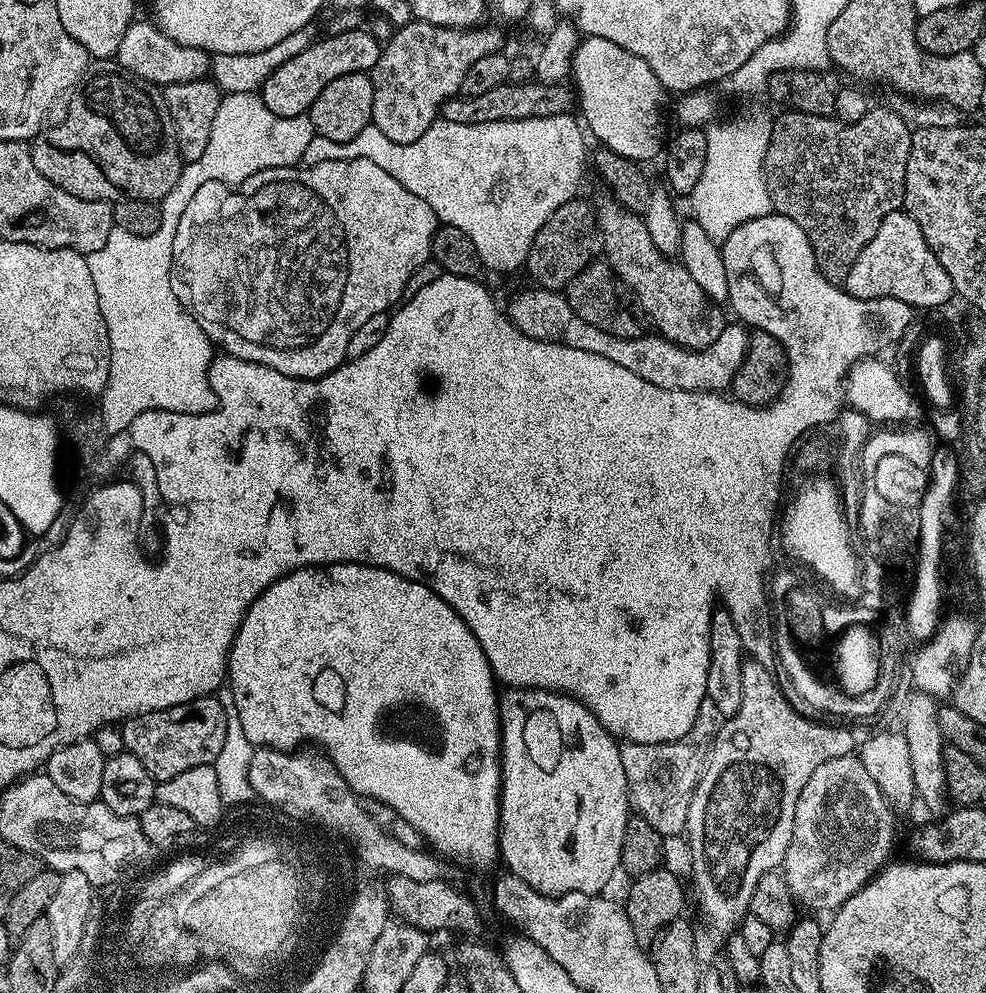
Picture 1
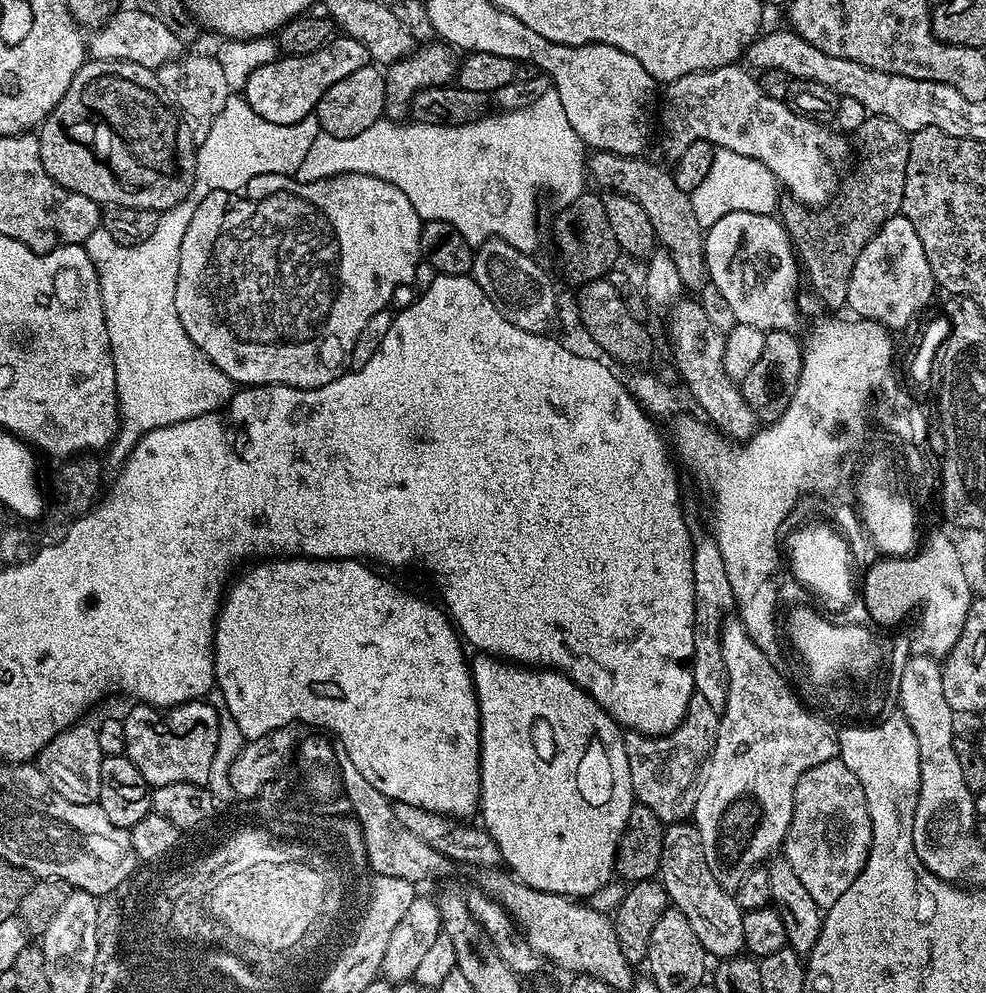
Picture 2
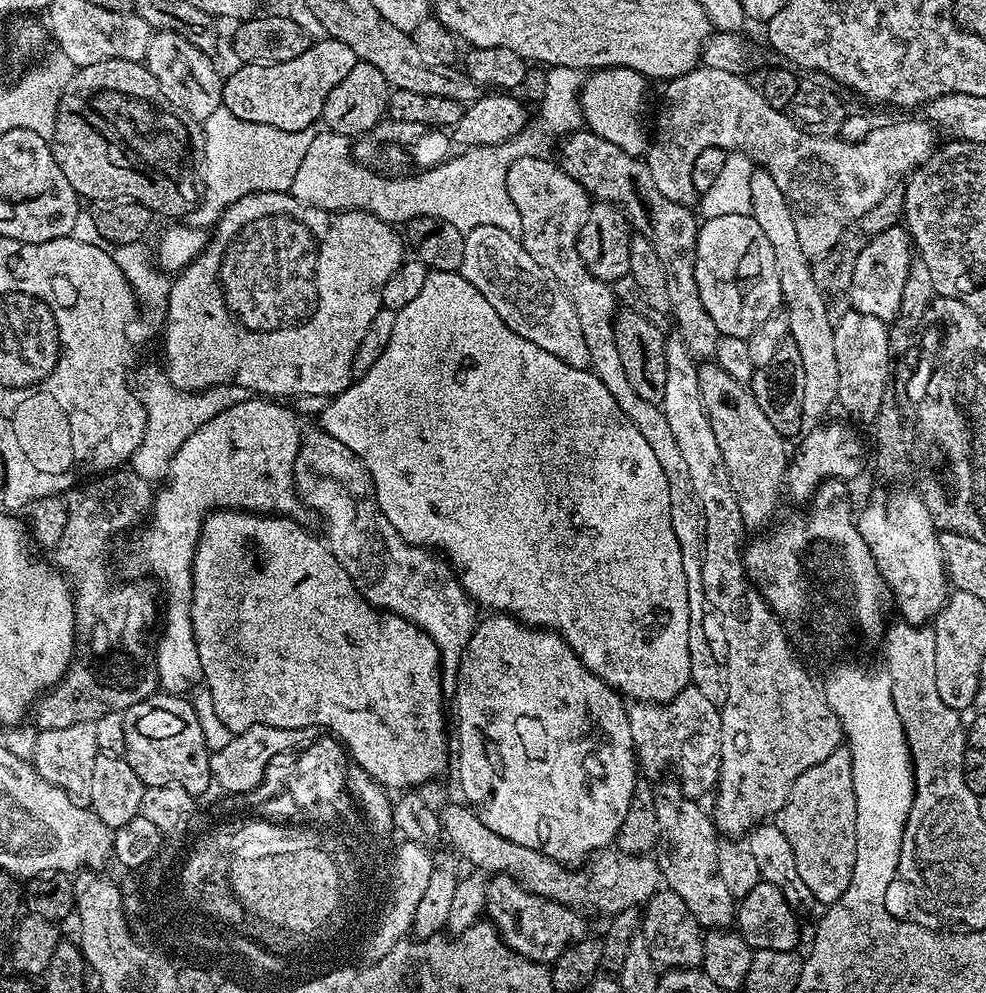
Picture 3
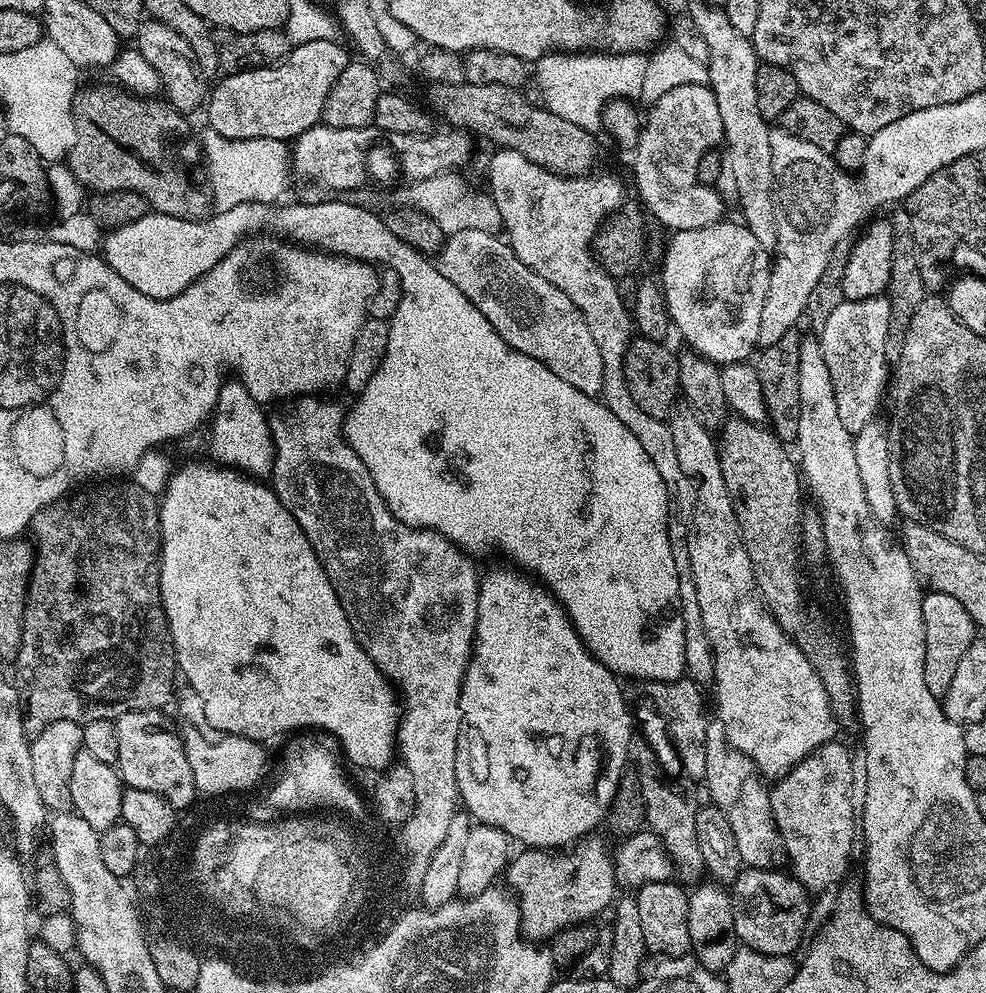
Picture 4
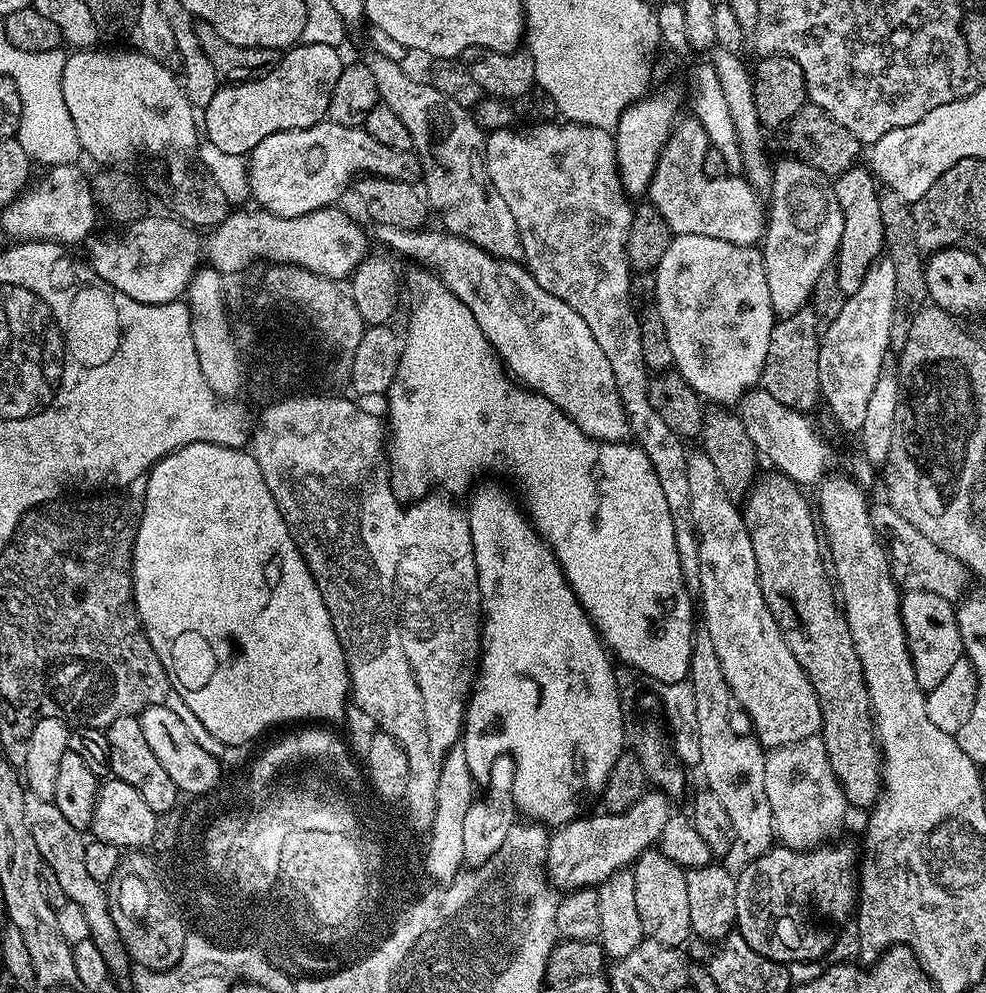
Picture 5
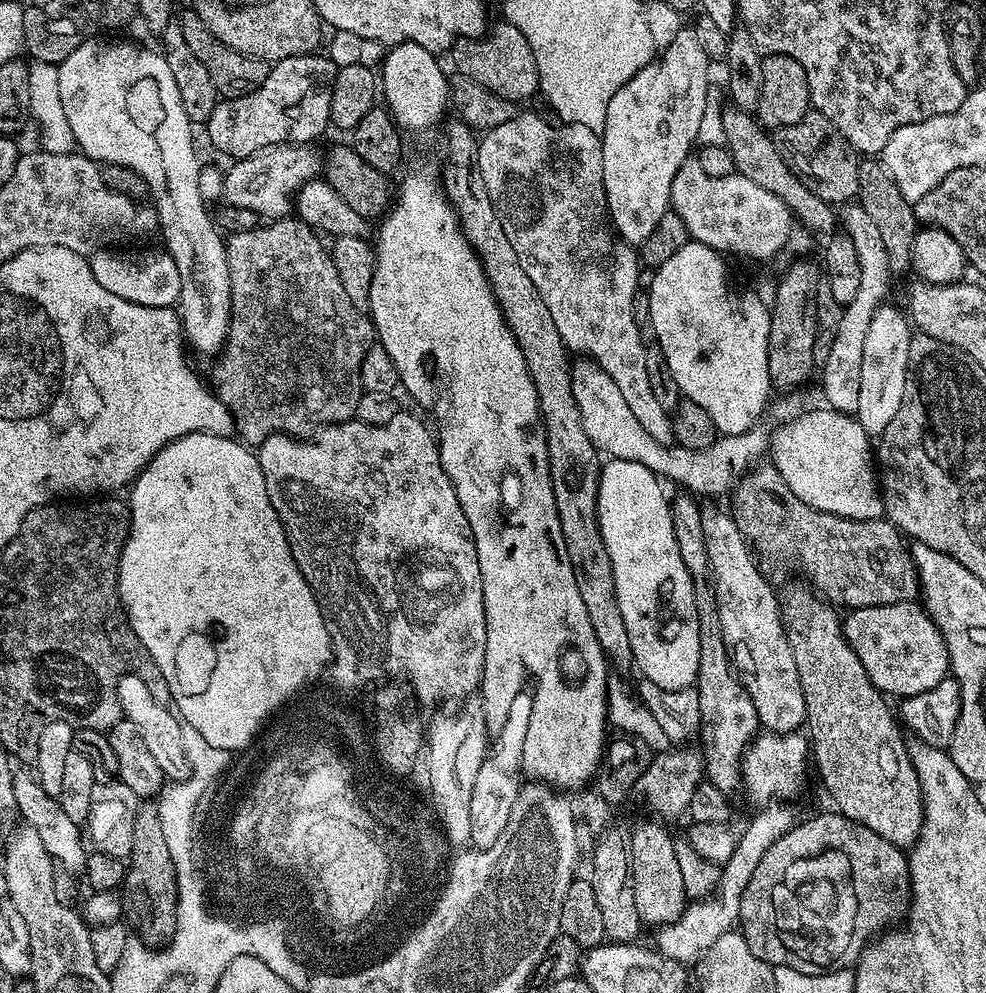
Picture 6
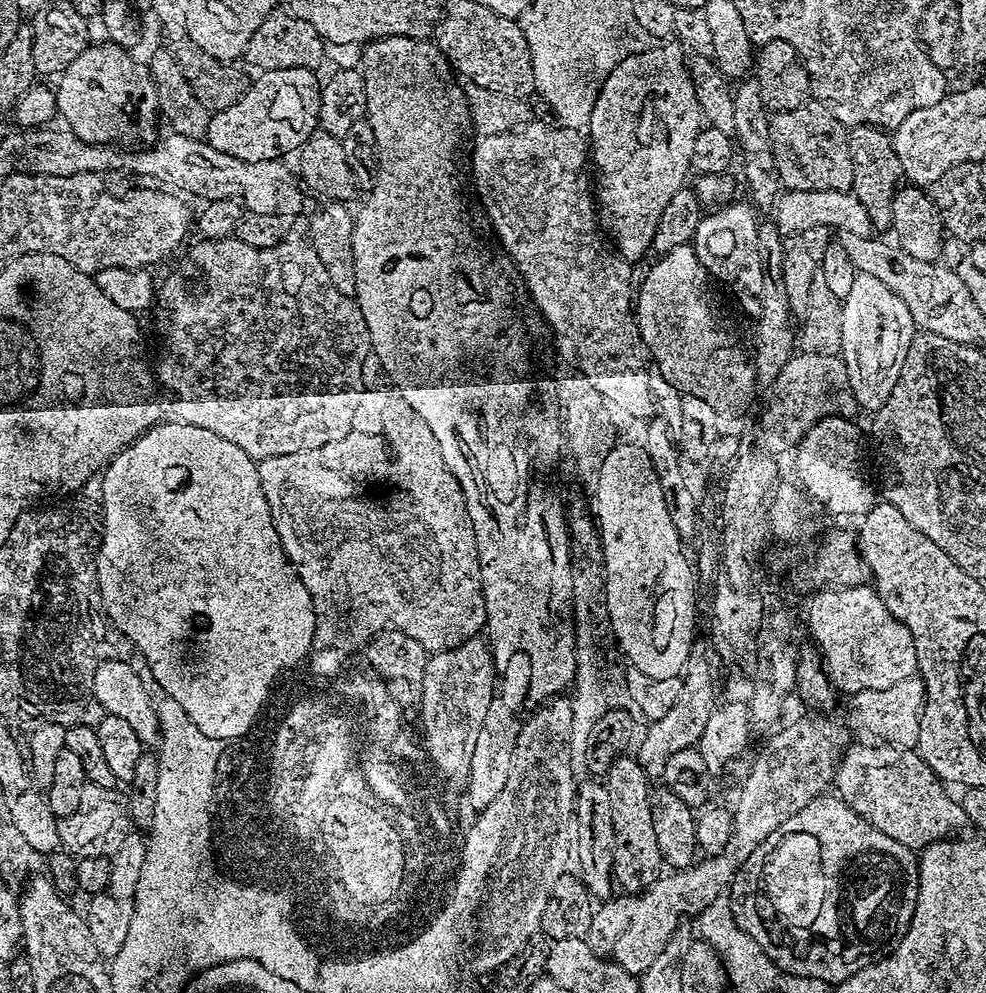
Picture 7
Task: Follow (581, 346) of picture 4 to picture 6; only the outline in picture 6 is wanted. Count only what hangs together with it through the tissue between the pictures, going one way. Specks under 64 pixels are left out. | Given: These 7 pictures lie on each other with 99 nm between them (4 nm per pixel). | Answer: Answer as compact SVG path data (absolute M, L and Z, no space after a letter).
M580 359L582 360L577 363L575 361L571 365L574 402L578 402L578 410L582 414L582 426L586 438L590 438L596 451L605 457L638 462L650 469L656 477L665 481L673 480L674 483L684 487L681 489L697 497L720 496L724 491L725 495L733 487L738 474L754 464L761 457L759 455L763 451L765 453L769 447L769 433L762 431L762 428L746 431L742 436L721 435L702 450L690 450L654 442L654 438L646 434L646 429L640 425L638 418L634 418L630 405L626 403L626 398L622 398L622 390L618 390L614 378L610 378L610 374L596 360Z

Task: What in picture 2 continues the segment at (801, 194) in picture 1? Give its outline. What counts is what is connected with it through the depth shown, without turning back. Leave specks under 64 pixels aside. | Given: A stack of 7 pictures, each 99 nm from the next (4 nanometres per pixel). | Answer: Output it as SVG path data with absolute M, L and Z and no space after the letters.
M869 115L868 120L862 122L860 129L854 133L854 140L856 140L854 152L860 155L860 165L857 166L852 181L849 184L847 181L843 185L834 202L817 212L805 208L803 204L791 198L781 199L778 204L779 215L782 217L784 227L788 229L788 235L792 237L803 275L812 283L817 298L828 308L843 309L847 305L850 274L854 274L854 262L858 262L858 254L862 254L866 242L870 242L870 238L878 234L878 230L885 222L900 212L902 194L906 190L906 162L910 158L910 136L902 126L898 126L898 122L890 122L890 118Z

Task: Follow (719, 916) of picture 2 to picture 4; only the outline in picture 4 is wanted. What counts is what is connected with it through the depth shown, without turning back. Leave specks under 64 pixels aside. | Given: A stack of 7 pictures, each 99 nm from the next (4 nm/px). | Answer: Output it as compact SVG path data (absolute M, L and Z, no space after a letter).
M640 738L633 739L630 745L630 760L638 774L638 782L642 782L642 799L646 801L647 827L664 844L664 849L672 860L673 869L678 876L681 876L679 879L699 881L705 875L705 871L702 850L698 850L698 830L696 829L698 803L696 804L691 790L687 788L689 785L671 780L664 773L655 750Z

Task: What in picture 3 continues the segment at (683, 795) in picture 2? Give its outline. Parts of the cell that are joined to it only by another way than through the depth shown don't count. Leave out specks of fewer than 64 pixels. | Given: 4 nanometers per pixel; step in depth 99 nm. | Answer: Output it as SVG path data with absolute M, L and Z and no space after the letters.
M686 687L674 698L664 704L632 702L627 705L630 722L630 738L632 751L639 771L648 776L656 776L659 772L673 772L675 783L684 795L691 800L699 801L703 792L711 793L716 787L716 779L720 776L720 708L702 690Z

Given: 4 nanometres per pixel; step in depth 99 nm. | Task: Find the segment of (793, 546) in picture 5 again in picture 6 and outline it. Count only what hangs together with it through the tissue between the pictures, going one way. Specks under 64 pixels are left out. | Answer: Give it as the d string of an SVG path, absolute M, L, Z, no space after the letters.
M805 584L790 585L785 592L779 593L778 599L780 621L784 623L784 633L790 642L790 654L794 654L794 666L800 664L798 682L802 682L806 715L810 712L836 712L836 716L864 716L864 728L860 728L860 732L868 732L868 736L820 736L820 724L806 724L815 775L816 772L820 775L829 798L836 803L833 804L835 811L840 815L874 830L874 834L886 838L886 842L895 844L898 848L911 848L920 836L924 808L920 799L918 774L908 756L906 740L896 733L896 720L888 709L889 701L885 693L877 690L874 682L870 682L858 654L854 654L854 650L848 645L841 613L836 613L839 611L829 601Z

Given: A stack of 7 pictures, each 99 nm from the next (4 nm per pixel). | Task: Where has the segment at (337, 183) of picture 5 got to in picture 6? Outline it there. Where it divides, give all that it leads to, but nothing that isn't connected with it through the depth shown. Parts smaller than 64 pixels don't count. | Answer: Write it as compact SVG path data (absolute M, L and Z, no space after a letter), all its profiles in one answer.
M271 144L270 146L266 146L262 150L258 150L254 154L250 154L249 156L239 157L235 161L236 164L232 169L229 170L228 173L224 176L224 196L229 205L233 208L249 208L250 210L254 210L257 214L257 217L260 218L284 218L289 215L293 211L294 208L294 197L299 193L300 187L303 184L308 184L311 180L317 179L321 175L322 172L322 156L315 152L315 147L312 144Z

